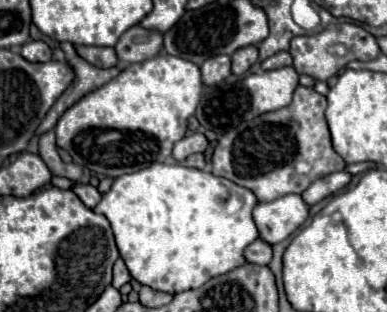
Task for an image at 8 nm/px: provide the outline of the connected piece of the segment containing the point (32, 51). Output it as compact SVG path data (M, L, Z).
M31 41L31 43L25 43L19 51L27 61L33 61L33 63L39 63L39 61L51 61L51 47L43 41Z

